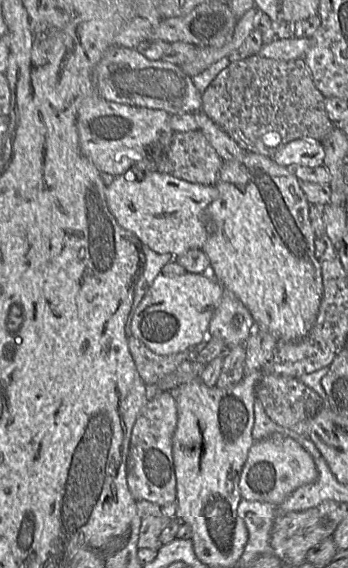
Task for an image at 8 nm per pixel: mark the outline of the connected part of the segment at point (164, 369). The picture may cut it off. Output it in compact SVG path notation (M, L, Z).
M128 335L128 346L137 371L147 387L155 386L160 379L173 372L182 362L194 354L188 350L159 355L132 335Z

